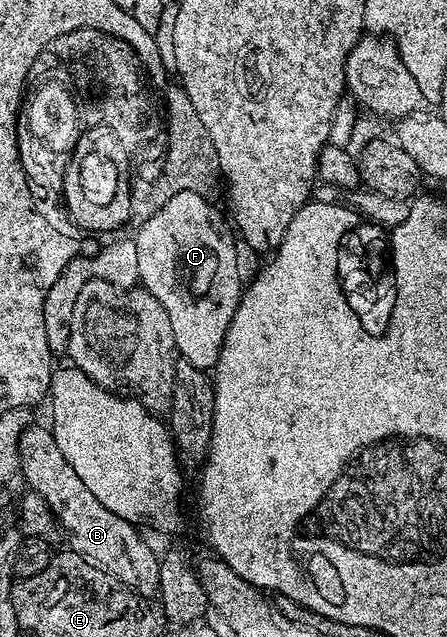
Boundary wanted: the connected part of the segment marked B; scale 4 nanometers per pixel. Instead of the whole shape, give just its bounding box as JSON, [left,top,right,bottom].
[18,424,159,600]

